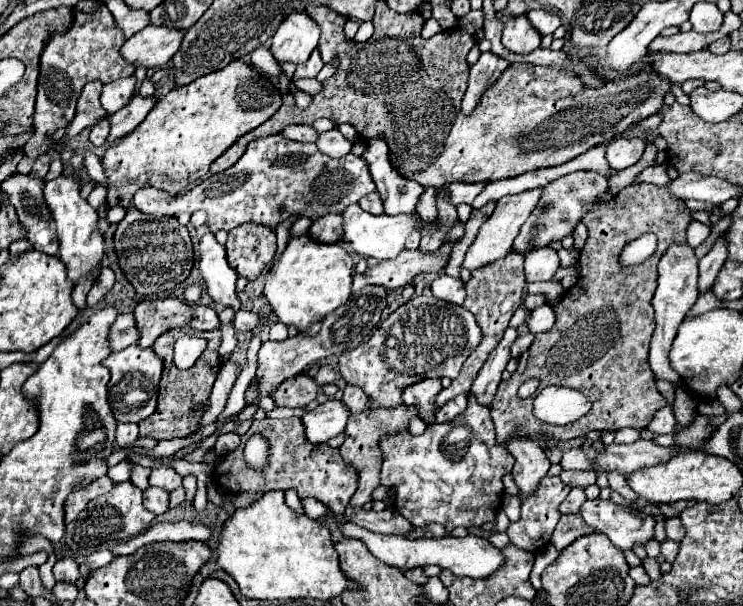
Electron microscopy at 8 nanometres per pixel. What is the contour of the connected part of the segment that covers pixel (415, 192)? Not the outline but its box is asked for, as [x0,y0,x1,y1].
[364,139,424,215]

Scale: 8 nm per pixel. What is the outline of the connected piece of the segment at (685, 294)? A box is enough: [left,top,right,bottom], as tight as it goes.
[648,243,698,383]

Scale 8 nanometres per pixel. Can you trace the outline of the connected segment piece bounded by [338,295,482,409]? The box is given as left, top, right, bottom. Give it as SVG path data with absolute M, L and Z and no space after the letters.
M424 295L414 297L412 301L408 301L402 307L398 307L372 333L372 337L366 343L362 343L356 349L340 355L340 361L338 361L340 375L346 379L348 385L358 385L360 389L366 391L366 395L370 397L370 409L402 405L400 395L402 395L404 387L408 387L412 383L418 383L422 379L428 379L428 377L448 377L448 379L456 379L458 377L466 357L482 341L480 327L470 317L474 317L474 315L470 311L466 311L464 307L460 307L460 305L452 305L452 303L438 301L434 297L424 297Z

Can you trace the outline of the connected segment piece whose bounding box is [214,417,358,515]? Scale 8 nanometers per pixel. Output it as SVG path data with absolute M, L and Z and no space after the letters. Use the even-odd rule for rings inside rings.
M298 417L292 419L264 419L254 421L252 427L240 437L238 449L222 455L214 467L214 483L224 493L266 493L272 489L294 489L300 499L312 497L320 503L324 503L334 515L342 515L350 495L356 491L358 477L354 475L354 469L342 461L338 455L338 449L326 445L326 443L310 443L306 439L304 425ZM260 431L270 441L270 461L264 469L256 471L250 469L242 459L242 447L248 441L250 435Z

